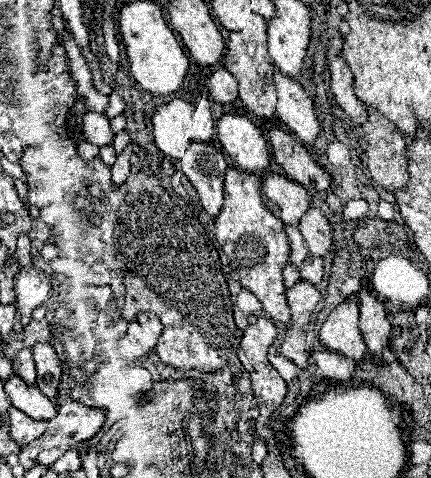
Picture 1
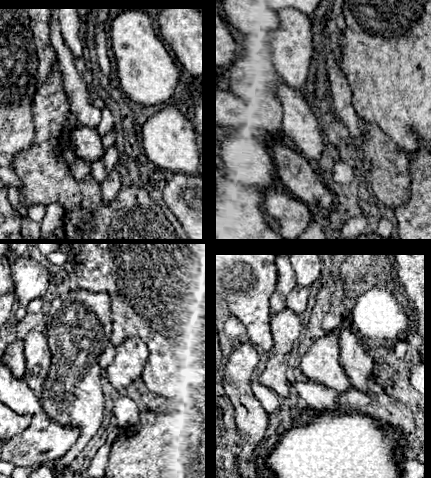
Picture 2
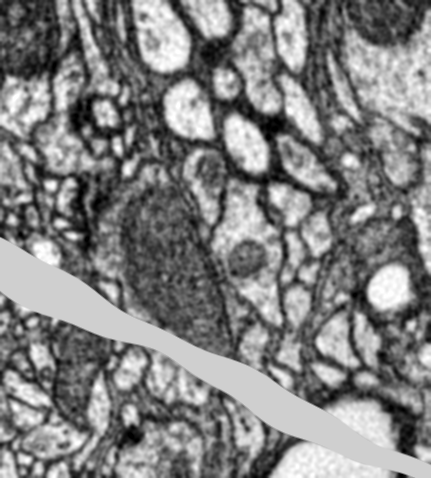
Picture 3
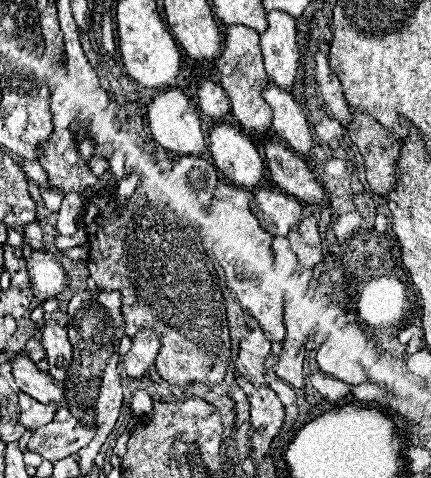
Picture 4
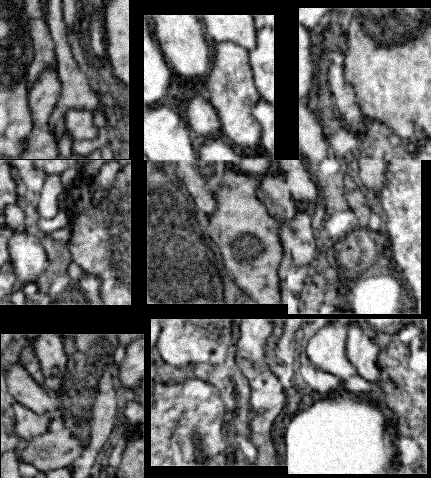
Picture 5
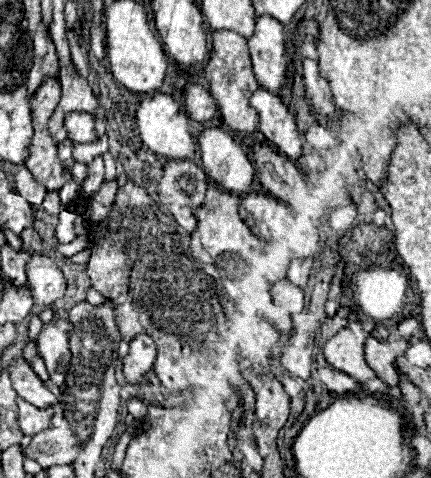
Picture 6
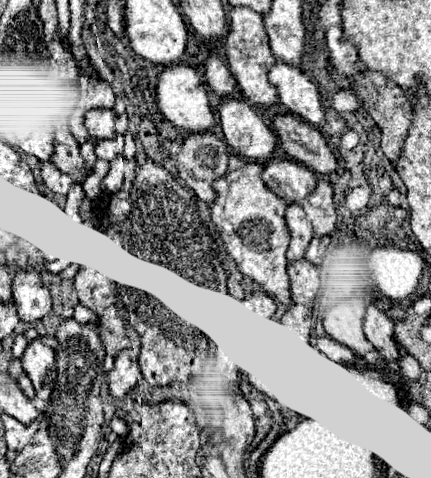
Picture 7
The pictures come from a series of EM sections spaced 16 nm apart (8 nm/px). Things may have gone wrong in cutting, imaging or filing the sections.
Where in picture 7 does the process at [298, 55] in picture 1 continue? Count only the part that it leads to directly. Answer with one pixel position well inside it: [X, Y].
[284, 22]

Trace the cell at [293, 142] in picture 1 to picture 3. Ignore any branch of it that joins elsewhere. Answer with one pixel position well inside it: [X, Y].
[299, 161]

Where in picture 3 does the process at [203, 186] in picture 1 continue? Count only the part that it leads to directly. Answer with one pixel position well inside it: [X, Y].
[205, 169]

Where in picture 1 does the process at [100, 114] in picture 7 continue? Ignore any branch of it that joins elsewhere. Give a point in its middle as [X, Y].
[97, 129]

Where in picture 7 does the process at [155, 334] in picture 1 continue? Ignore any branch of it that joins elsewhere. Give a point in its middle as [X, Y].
[126, 373]

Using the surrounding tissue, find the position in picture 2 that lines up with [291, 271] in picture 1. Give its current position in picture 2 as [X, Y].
[278, 301]

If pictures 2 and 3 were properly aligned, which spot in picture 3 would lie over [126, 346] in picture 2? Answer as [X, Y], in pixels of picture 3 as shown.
[129, 355]

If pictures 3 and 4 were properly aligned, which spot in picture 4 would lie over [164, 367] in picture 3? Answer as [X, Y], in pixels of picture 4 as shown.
[176, 351]

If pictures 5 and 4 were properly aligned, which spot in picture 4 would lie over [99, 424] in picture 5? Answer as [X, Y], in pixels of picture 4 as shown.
[104, 414]

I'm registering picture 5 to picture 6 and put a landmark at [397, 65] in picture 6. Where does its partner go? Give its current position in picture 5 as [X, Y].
[420, 69]

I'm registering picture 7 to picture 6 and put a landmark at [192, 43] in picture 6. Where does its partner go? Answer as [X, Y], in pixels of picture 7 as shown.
[213, 17]

